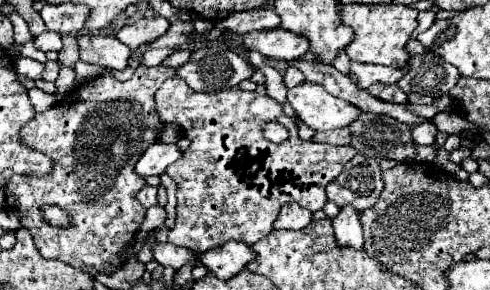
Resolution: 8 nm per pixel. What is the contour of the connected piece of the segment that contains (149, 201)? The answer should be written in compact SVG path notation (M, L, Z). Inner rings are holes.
M143 187L139 193L137 193L137 201L143 205L143 207L151 207L157 203L157 187Z

